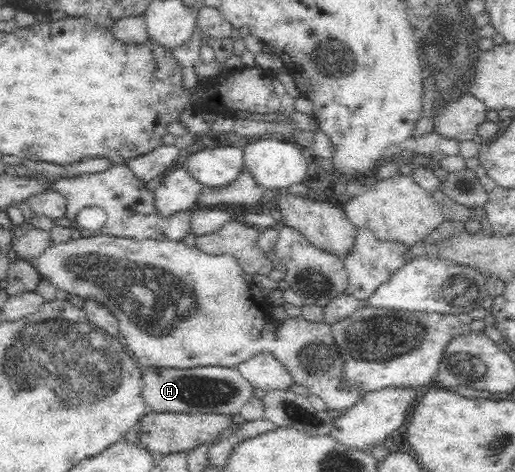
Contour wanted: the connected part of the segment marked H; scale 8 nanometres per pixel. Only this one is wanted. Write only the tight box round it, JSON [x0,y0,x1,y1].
[142,367,254,415]

